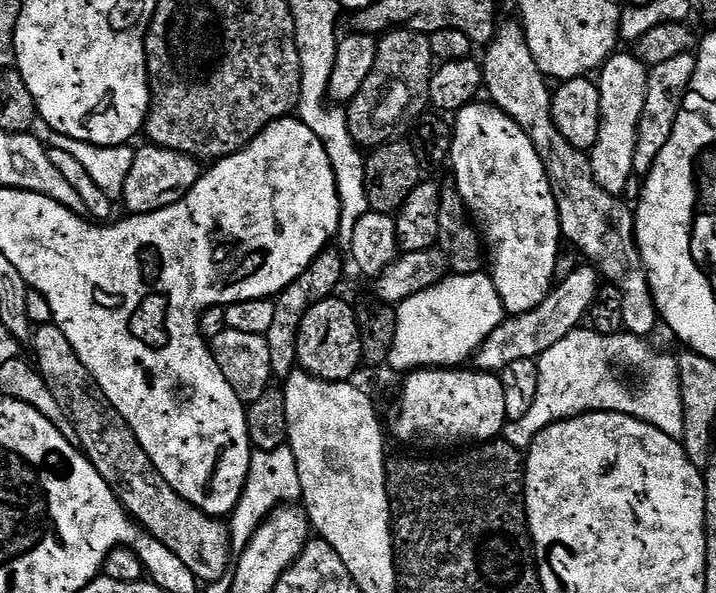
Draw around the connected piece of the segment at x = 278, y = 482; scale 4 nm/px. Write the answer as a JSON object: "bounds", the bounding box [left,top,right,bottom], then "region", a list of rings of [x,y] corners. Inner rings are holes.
{"bounds":[227,446,300,550],"region":[[[285,446],[278,450],[253,451],[246,486],[238,498],[238,506],[232,511],[232,515],[227,521],[233,549],[242,550],[245,548],[250,542],[250,538],[272,515],[275,508],[291,505],[300,499],[298,462],[294,458],[292,449]]]}

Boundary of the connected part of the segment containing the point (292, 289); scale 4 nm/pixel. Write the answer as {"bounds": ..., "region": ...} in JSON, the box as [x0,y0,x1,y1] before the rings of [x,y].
{"bounds":[268,250,345,382],"region":[[[325,250],[286,286],[280,295],[275,297],[276,305],[274,306],[274,319],[268,331],[268,345],[270,346],[270,370],[277,381],[283,382],[288,379],[291,372],[297,371],[298,365],[298,330],[302,326],[302,318],[318,302],[329,299],[332,292],[340,284],[340,279],[344,276],[345,257],[336,250]]]}

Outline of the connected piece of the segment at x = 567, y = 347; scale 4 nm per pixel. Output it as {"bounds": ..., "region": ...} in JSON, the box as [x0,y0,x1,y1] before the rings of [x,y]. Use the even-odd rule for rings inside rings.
{"bounds":[502,326,684,452],"region":[[[588,326],[575,328],[540,356],[534,403],[524,418],[505,424],[502,438],[522,452],[541,430],[558,421],[588,412],[612,412],[645,420],[662,434],[680,440],[684,435],[684,407],[677,357],[659,356],[648,343],[645,337],[626,331],[618,336],[603,336]],[[632,372],[637,372],[633,388]]]}

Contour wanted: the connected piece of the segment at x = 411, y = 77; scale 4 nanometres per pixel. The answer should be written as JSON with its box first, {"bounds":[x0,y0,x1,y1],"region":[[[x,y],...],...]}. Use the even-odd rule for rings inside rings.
{"bounds":[346,26,433,150],"region":[[[411,26],[383,33],[378,40],[378,58],[374,70],[370,70],[370,78],[362,82],[362,90],[346,105],[350,138],[354,138],[357,146],[371,150],[403,137],[429,107],[428,87],[433,71],[431,42],[425,33]]]}

